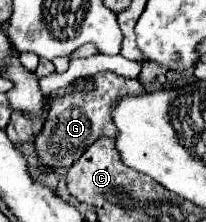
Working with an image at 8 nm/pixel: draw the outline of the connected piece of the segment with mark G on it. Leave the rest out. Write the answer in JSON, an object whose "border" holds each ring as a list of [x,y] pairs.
{"border":[[[97,73],[97,89],[91,93],[85,91],[73,91],[65,99],[55,99],[53,109],[49,111],[49,117],[41,129],[39,135],[35,135],[35,149],[39,155],[39,163],[49,169],[69,169],[89,145],[93,145],[99,137],[113,137],[117,131],[113,127],[109,107],[121,97],[121,95],[141,95],[143,85],[135,79],[127,79],[115,73]]]}

